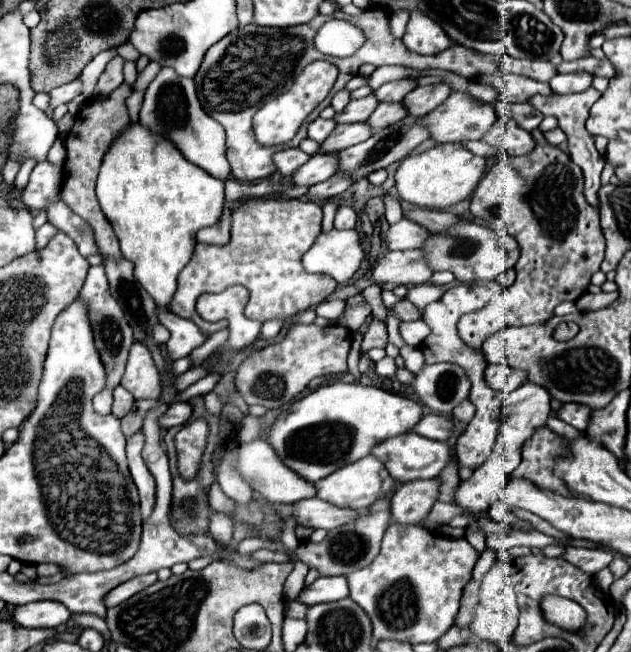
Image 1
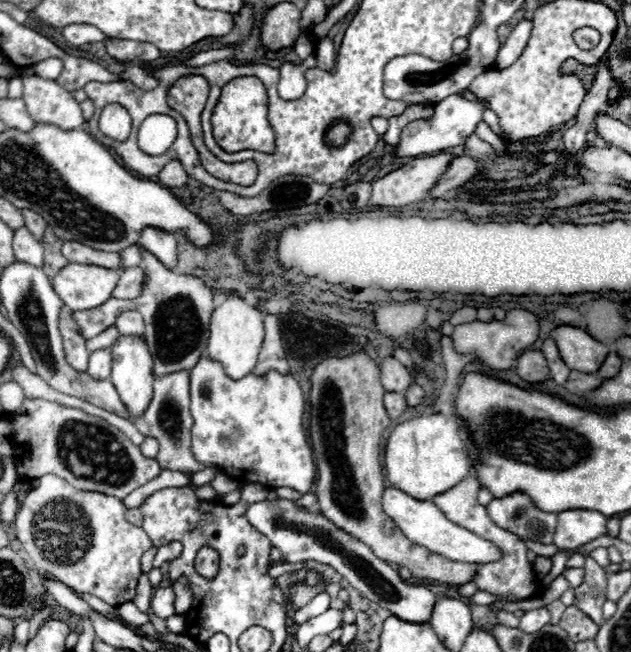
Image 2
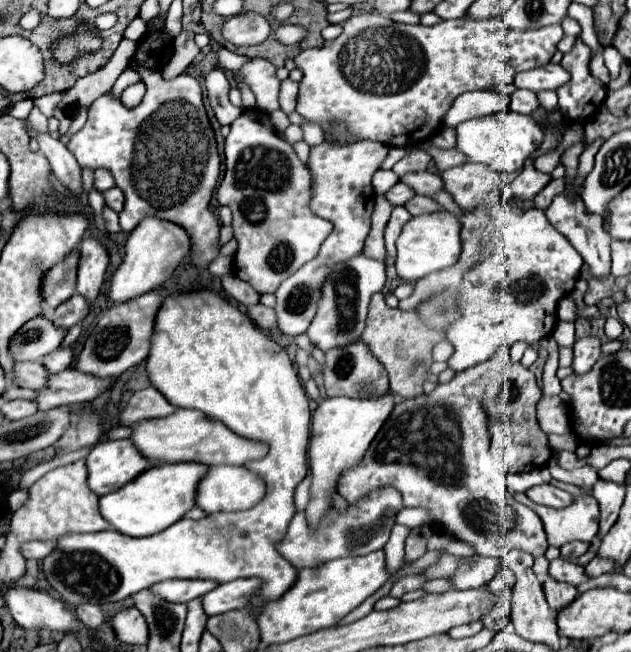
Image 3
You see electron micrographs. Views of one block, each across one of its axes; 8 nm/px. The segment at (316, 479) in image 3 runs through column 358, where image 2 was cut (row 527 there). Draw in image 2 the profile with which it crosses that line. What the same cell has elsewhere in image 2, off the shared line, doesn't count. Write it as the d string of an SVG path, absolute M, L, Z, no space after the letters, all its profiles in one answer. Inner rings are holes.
M390 486L390 488L384 488L382 508L398 524L398 528L404 532L404 536L408 536L408 540L412 540L414 544L420 544L420 546L428 548L430 552L442 554L442 556L446 556L450 560L474 562L474 564L496 562L500 558L500 550L492 542L488 542L488 540L484 540L484 538L480 538L480 536L476 536L476 534L472 534L472 532L468 532L468 530L452 524L436 508L436 504L432 500L416 500L410 494L406 494L406 492Z

